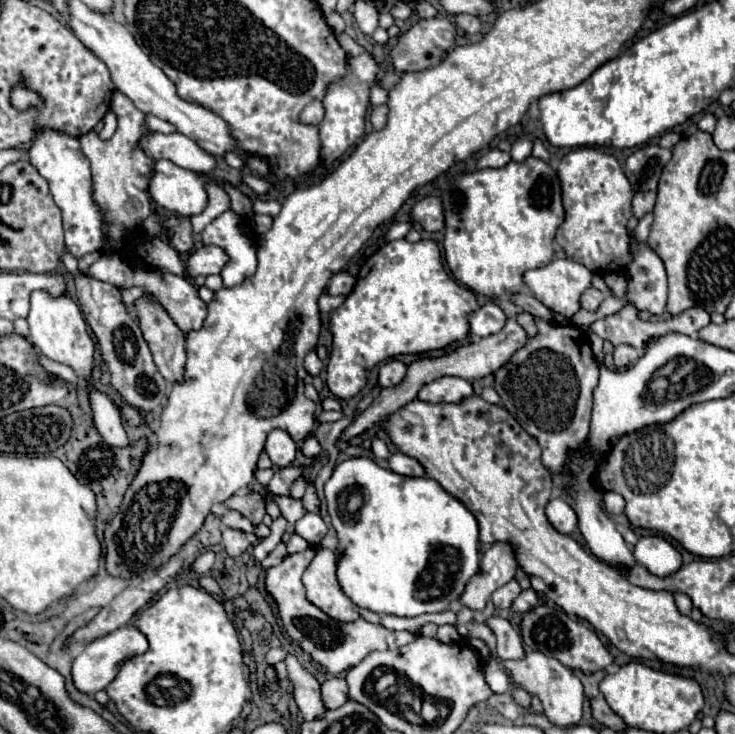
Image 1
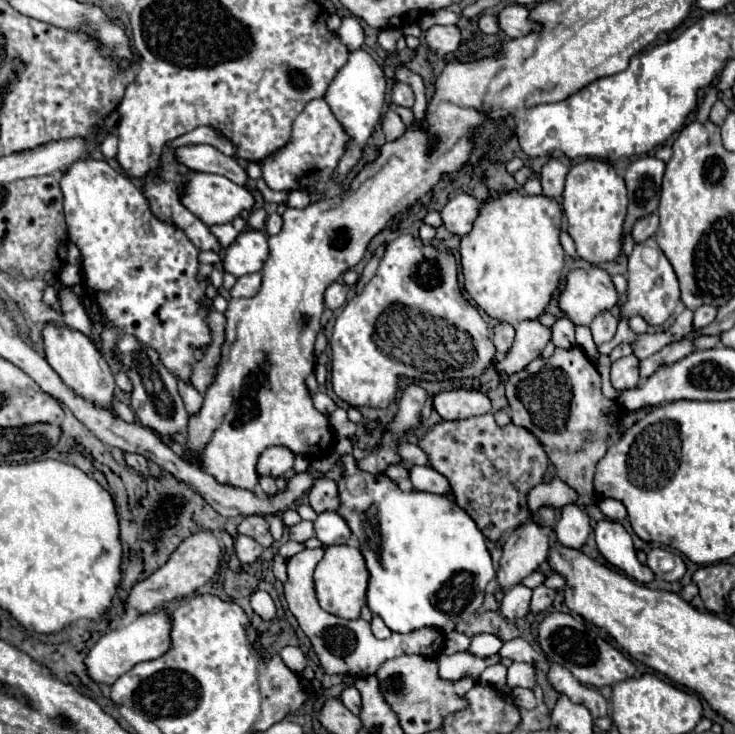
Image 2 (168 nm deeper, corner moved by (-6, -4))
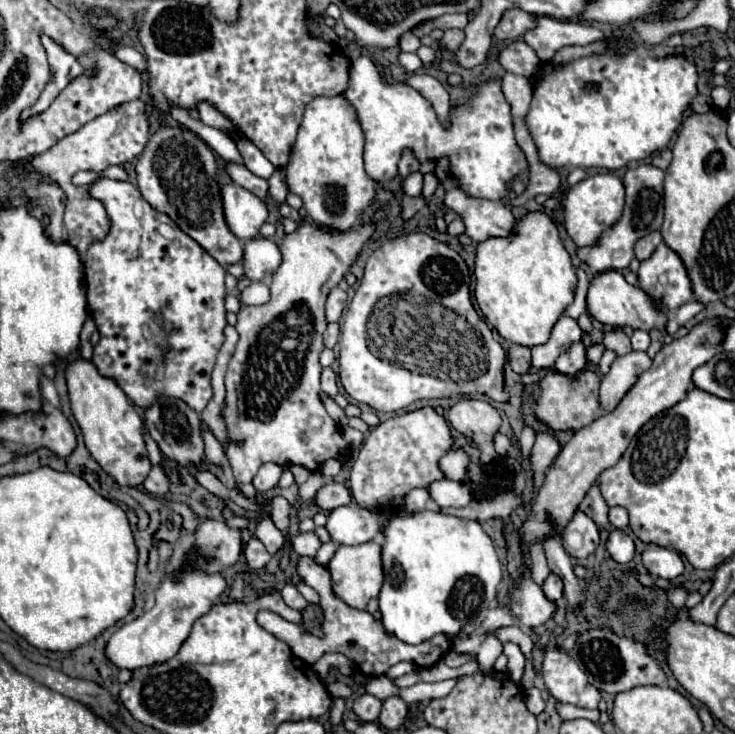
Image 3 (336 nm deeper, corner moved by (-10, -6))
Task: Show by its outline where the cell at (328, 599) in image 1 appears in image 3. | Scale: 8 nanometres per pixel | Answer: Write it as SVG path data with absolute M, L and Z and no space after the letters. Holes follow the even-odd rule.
M366 542L358 546L340 546L334 554L334 558L328 564L328 570L332 574L334 590L348 602L348 606L356 606L358 610L364 610L368 600L378 596L382 582L384 582L384 572L382 572L382 546L378 542Z

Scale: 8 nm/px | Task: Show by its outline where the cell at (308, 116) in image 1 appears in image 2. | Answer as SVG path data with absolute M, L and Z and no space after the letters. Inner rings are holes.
M324 98L312 100L306 104L306 108L294 120L290 142L260 162L262 180L268 184L270 190L304 188L310 192L316 192L316 190L324 192L332 186L334 168L336 168L340 156L344 154L346 142L348 142L348 136L342 130L336 116L332 114L326 100Z

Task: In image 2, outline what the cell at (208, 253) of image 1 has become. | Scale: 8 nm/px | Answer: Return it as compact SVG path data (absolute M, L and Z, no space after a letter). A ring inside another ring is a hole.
M244 230L228 246L222 266L224 272L234 276L244 276L258 272L268 258L268 238L264 230Z

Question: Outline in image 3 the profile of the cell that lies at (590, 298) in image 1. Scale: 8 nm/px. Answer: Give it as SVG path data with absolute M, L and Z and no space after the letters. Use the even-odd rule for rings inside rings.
M616 330L616 332L608 332L608 334L604 334L604 346L610 348L610 350L616 350L618 356L632 352L630 338L628 338L622 330Z

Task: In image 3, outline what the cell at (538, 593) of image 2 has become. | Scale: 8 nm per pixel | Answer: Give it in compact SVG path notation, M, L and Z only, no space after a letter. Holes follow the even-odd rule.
M550 574L550 576L546 578L546 582L542 584L542 590L544 590L544 594L546 594L548 598L552 598L552 602L558 602L558 600L562 600L564 584L562 584L562 580L560 580L556 574Z

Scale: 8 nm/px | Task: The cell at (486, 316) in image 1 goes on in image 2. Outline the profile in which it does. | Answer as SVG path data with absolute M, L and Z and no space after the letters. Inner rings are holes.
M498 322L494 328L492 328L494 336L492 336L492 342L496 346L496 350L500 354L508 352L508 348L512 346L512 340L514 340L514 326L508 324L508 322Z

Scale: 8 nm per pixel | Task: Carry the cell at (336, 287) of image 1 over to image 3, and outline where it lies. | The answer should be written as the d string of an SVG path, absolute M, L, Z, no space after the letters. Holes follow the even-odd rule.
M334 288L328 294L328 300L326 300L326 320L328 322L338 322L340 316L342 316L344 304L346 304L346 292L342 288Z

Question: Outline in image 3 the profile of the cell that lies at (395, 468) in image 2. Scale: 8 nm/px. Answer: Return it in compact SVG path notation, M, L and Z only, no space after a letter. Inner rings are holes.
M412 490L412 494L408 494L404 506L408 512L422 512L422 510L426 510L428 500L430 500L428 490Z

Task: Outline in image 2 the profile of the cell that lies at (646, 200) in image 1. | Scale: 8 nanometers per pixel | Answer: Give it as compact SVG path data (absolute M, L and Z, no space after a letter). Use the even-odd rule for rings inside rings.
M654 212L654 214L648 214L648 216L640 218L640 220L634 224L634 228L632 228L632 238L634 238L634 242L644 242L646 238L654 236L656 230L658 230L658 214Z

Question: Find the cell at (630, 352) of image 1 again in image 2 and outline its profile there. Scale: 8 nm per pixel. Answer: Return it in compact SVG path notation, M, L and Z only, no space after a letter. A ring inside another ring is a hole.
M630 354L630 356L616 360L612 364L612 386L616 390L624 390L624 388L634 388L636 384L640 384L638 358Z

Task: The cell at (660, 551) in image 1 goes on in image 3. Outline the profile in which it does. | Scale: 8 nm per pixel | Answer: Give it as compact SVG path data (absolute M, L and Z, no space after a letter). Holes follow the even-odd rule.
M648 546L642 552L642 564L650 574L666 580L674 580L684 572L682 556L676 550L668 550L660 546Z

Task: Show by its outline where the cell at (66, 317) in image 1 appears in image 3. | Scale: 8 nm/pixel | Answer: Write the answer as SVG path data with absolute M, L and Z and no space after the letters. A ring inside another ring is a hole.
M76 360L66 368L66 382L70 394L72 414L84 434L84 444L92 458L110 474L120 486L142 486L152 464L148 460L144 442L144 420L136 412L128 396L110 378L100 378L96 366L88 360Z

